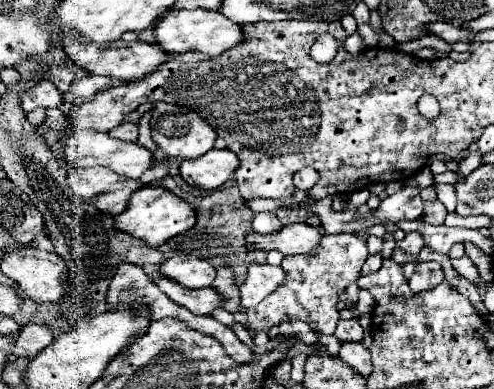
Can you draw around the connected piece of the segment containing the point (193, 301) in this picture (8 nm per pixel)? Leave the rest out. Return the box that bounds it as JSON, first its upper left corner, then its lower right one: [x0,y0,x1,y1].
[151,273,225,315]

